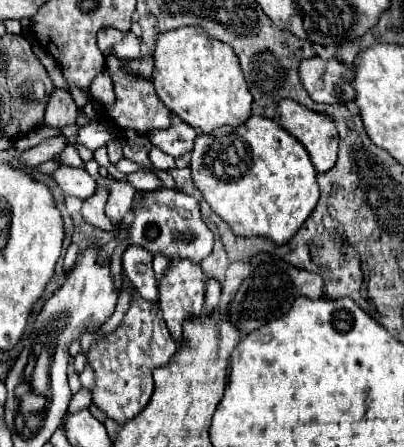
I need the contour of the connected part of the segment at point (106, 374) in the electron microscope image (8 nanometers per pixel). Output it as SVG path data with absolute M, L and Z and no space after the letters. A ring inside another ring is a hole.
M135 295L121 325L99 343L91 345L87 359L95 371L93 403L117 423L133 419L149 403L153 393L153 369L165 367L177 351L177 343L171 339L167 325L157 303L147 303Z

